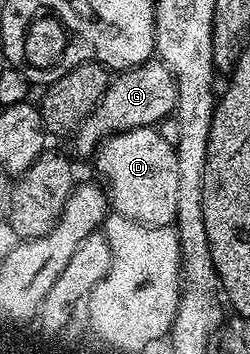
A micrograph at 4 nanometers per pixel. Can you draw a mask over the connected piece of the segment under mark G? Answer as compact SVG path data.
M152 58L135 68L118 73L110 81L100 103L80 122L79 128L73 133L76 154L87 158L94 157L99 145L107 137L116 136L118 132L158 125L174 113L177 102L178 84L174 74L169 66L158 58Z

